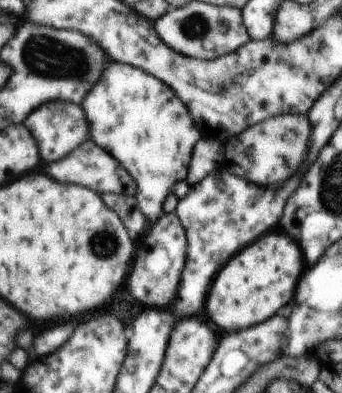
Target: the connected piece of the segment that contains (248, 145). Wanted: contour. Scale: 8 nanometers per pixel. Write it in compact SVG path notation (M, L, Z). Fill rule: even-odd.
M279 115L271 117L259 125L253 125L237 135L237 141L227 147L227 161L235 163L231 169L235 175L255 183L259 187L279 187L291 175L299 171L309 153L311 123L307 115Z

